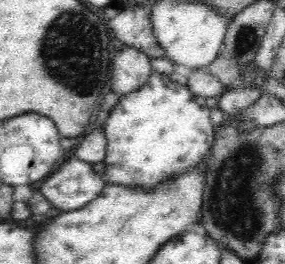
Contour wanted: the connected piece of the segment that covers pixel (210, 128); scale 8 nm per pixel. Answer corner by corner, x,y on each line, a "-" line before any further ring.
153,70
142,86
128,94
122,94
118,104
108,112
103,127
107,139
105,163
110,180
108,184
152,190
152,187
158,186
160,182
194,169
207,157
207,150
215,142
216,127
212,125
210,109
207,101
202,96
193,94
187,84
180,84
172,80
170,75

